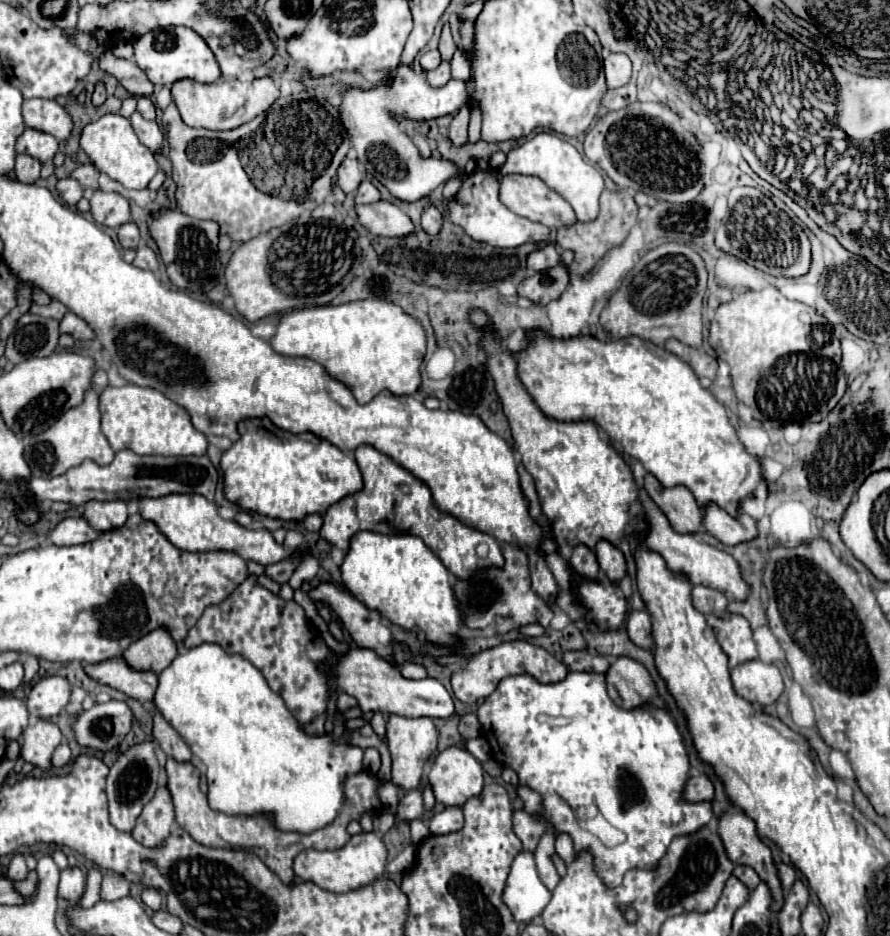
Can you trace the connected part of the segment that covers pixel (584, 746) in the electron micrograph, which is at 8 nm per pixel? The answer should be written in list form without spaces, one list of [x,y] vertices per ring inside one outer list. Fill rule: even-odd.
[[[569,671],[563,681],[553,685],[539,685],[531,675],[505,677],[479,707],[477,715],[481,723],[481,735],[491,745],[493,759],[497,759],[497,763],[503,767],[513,769],[519,775],[519,783],[531,787],[541,797],[551,791],[555,793],[545,777],[561,779],[567,769],[587,771],[583,773],[585,779],[597,779],[597,797],[593,795],[593,799],[605,819],[613,827],[621,829],[627,839],[613,849],[607,849],[601,843],[575,843],[575,851],[589,851],[593,855],[595,871],[607,887],[621,885],[621,879],[629,869],[657,869],[675,837],[695,833],[713,817],[709,801],[689,803],[685,795],[681,795],[681,787],[685,787],[685,779],[689,779],[691,765],[683,737],[673,717],[657,705],[645,705],[633,711],[617,707],[607,695],[605,677],[599,673]]]

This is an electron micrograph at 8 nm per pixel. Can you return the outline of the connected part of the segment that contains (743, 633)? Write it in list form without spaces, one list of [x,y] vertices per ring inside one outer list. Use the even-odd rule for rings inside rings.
[[[713,615],[709,617],[709,625],[713,627],[721,649],[729,657],[729,669],[735,669],[745,661],[757,659],[757,645],[745,617],[731,615],[729,619],[723,619]]]

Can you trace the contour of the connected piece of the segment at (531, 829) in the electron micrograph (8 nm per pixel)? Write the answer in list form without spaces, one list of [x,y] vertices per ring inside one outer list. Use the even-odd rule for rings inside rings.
[[[517,811],[513,815],[513,831],[521,839],[523,851],[529,851],[529,853],[535,853],[537,843],[539,843],[535,839],[539,839],[545,833],[543,823],[541,823],[541,817],[529,815],[527,811]]]

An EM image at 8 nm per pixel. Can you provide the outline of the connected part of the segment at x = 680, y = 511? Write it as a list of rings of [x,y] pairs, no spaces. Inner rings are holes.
[[[645,475],[645,491],[659,505],[659,509],[667,515],[671,527],[677,533],[693,533],[701,527],[701,507],[693,499],[693,493],[687,487],[661,487],[661,483],[653,475]]]

